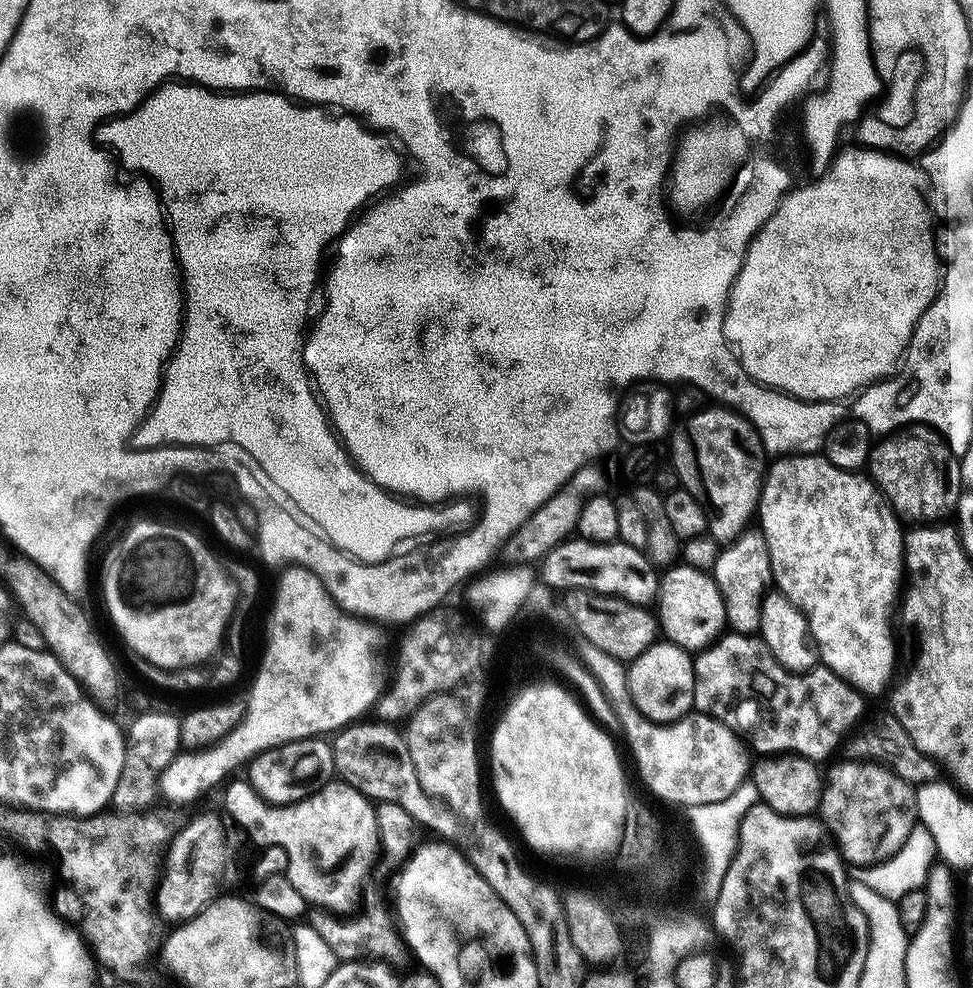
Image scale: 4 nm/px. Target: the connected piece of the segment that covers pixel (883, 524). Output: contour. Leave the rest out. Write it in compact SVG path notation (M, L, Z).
M797 453L790 456L777 457L765 471L756 516L758 521L760 520L758 526L765 538L769 552L773 583L777 591L786 595L795 607L805 615L808 622L809 634L813 640L819 661L829 667L846 683L852 685L860 693L863 693L865 697L871 698L871 696L876 696L885 687L884 692L891 683L890 678L894 668L894 642L890 636L890 628L888 626L888 608L893 602L894 606L897 601L900 590L898 584L900 582L901 585L904 574L904 530L900 528L901 521L899 517L889 507L887 500L881 495L876 484L863 473L841 470L829 462L822 454Z

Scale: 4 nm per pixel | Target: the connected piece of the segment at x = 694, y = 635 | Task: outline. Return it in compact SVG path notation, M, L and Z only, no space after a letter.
M678 565L669 567L659 579L656 599L658 624L667 641L689 652L699 652L723 633L725 606L718 585L709 573L704 574L692 566Z

